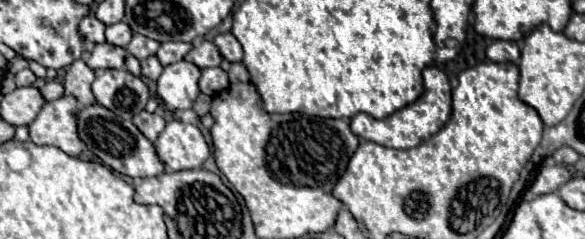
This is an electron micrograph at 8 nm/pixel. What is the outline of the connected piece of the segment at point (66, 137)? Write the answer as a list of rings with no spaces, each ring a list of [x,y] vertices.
[[[68,96],[46,102],[34,122],[28,126],[30,140],[34,144],[56,146],[68,156],[78,156],[84,144],[80,142],[76,130],[76,108],[76,100]]]

